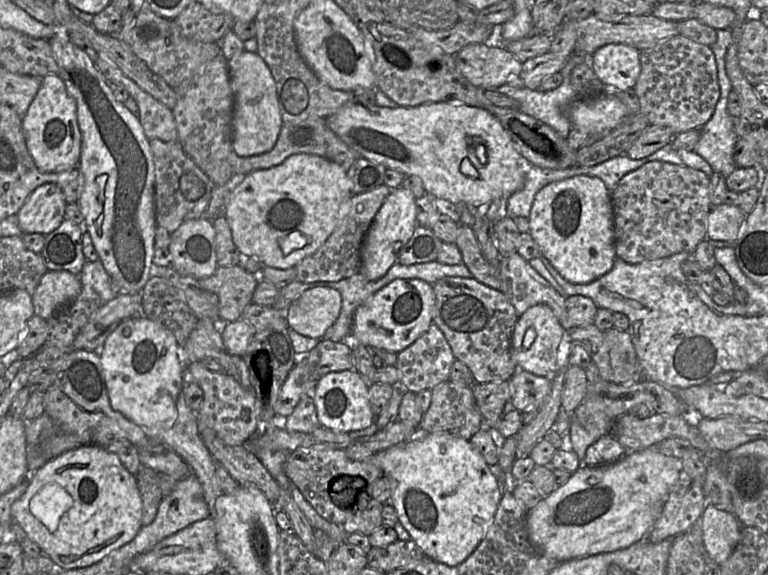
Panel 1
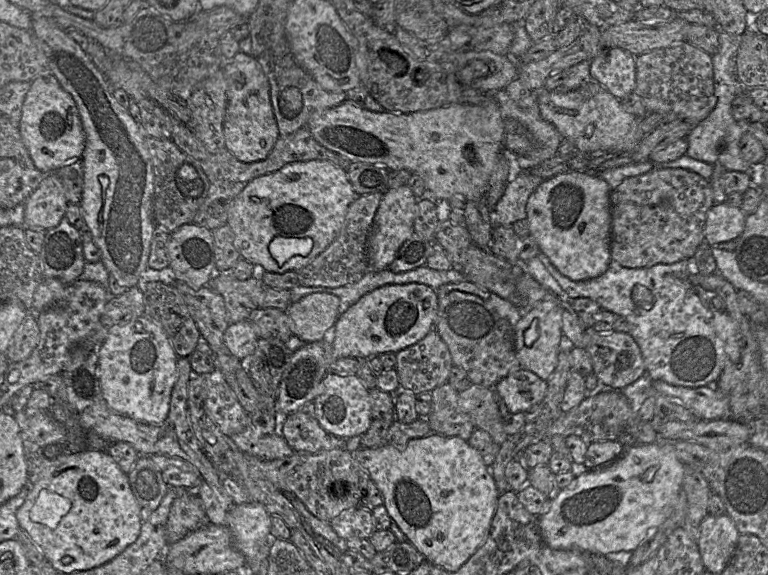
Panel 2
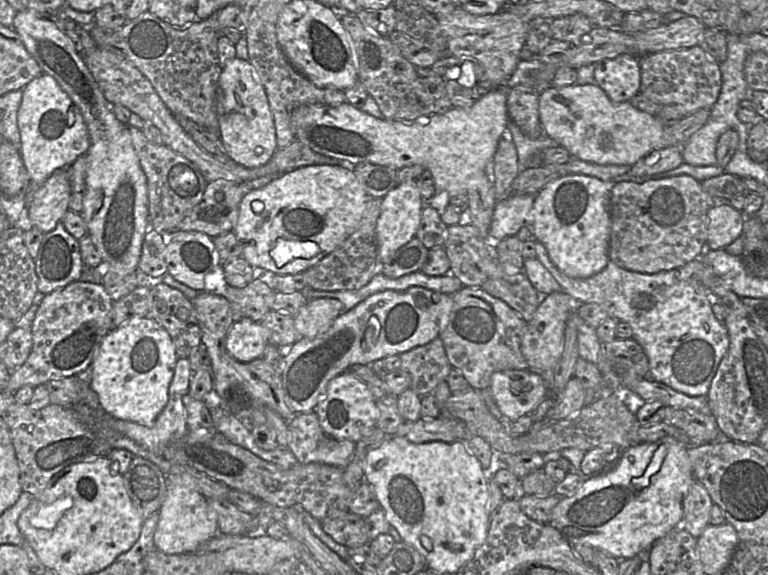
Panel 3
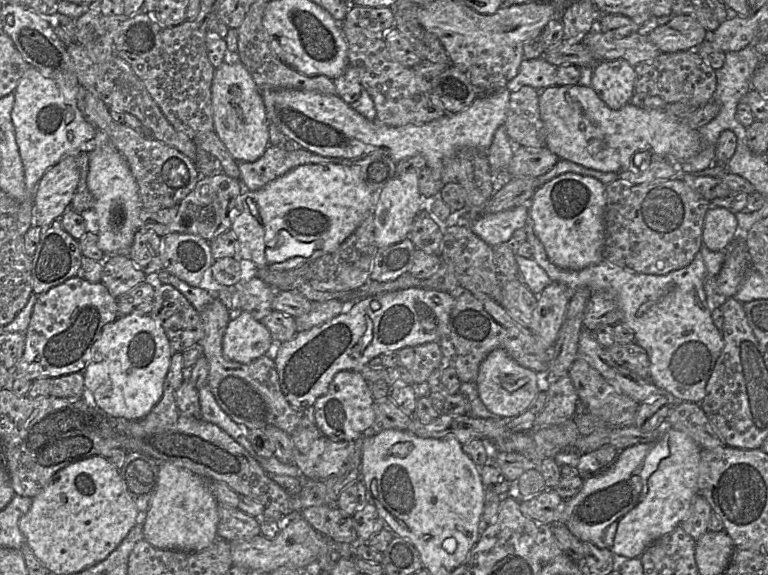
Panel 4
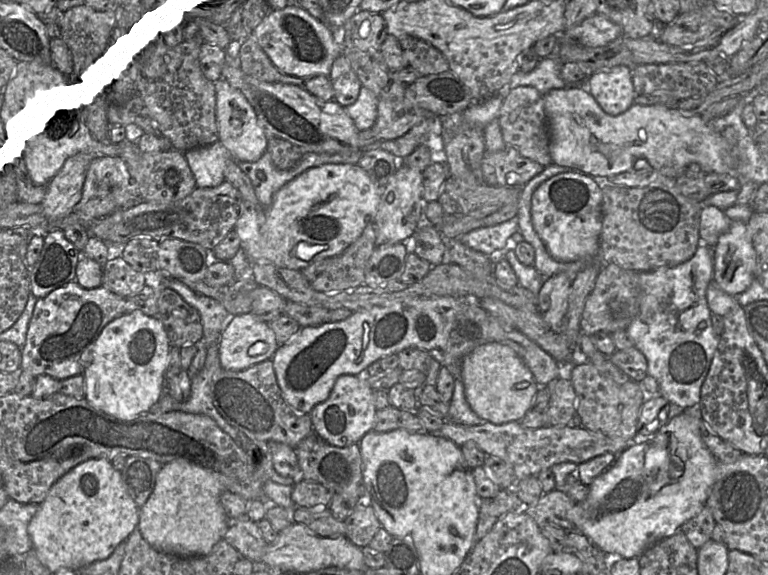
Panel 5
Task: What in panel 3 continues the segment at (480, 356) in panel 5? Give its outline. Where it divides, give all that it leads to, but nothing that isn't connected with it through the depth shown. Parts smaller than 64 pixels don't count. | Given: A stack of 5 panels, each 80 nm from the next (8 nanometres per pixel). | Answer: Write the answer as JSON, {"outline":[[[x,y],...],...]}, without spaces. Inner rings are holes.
{"outline":[[[527,369],[494,372],[489,388],[500,412],[511,420],[528,414],[548,396],[545,380]]]}

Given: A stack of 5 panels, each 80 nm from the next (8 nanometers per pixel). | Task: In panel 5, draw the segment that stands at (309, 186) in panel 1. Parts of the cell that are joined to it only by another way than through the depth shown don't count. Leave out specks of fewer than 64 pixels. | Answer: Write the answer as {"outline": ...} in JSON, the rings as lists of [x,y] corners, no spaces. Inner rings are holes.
{"outline":[[[324,164],[305,170],[282,186],[267,208],[253,207],[242,200],[233,230],[250,264],[269,261],[277,267],[300,271],[315,261],[338,255],[353,243],[368,224],[374,223],[380,195],[381,189],[357,164]]]}

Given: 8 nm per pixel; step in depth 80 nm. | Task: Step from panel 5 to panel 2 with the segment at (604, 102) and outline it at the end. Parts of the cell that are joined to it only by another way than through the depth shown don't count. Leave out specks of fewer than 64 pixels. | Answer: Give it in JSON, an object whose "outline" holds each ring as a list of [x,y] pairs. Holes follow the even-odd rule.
{"outline":[[[623,48],[604,49],[591,60],[593,81],[606,88],[613,96],[623,99],[636,88],[636,57]]]}

